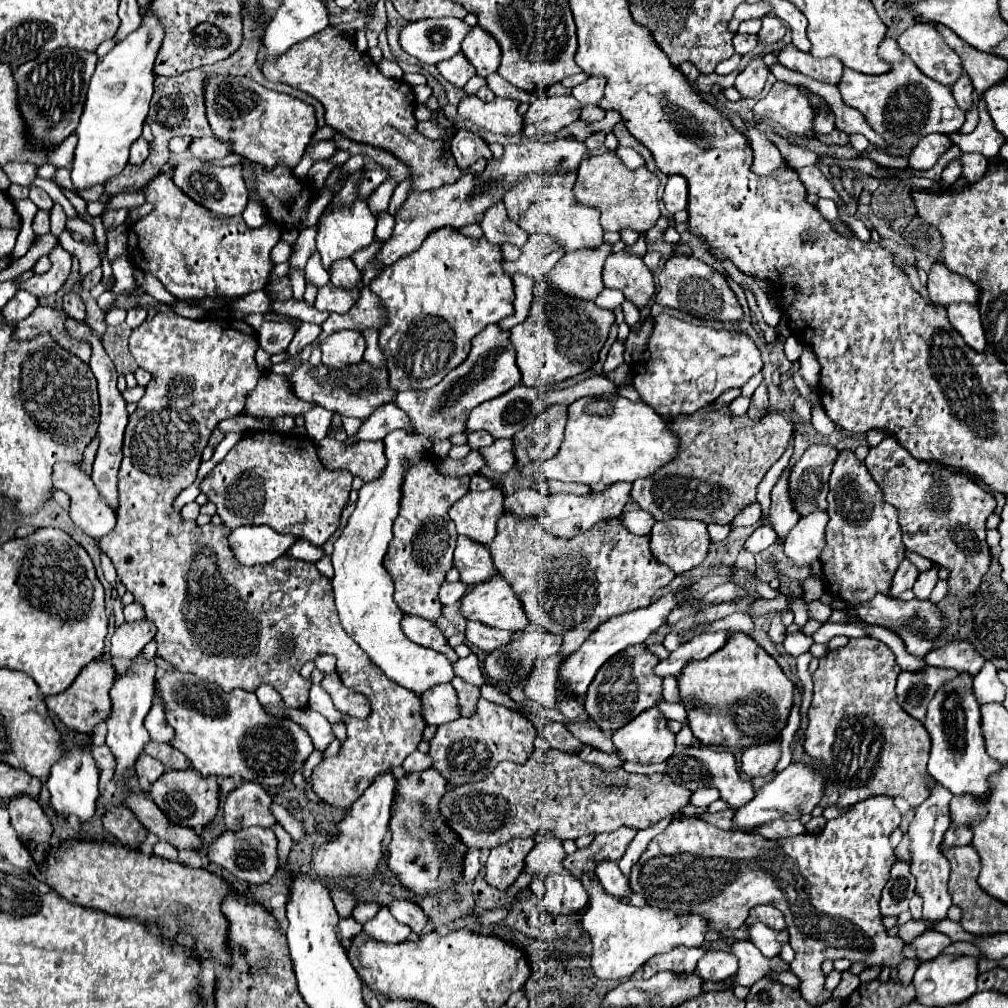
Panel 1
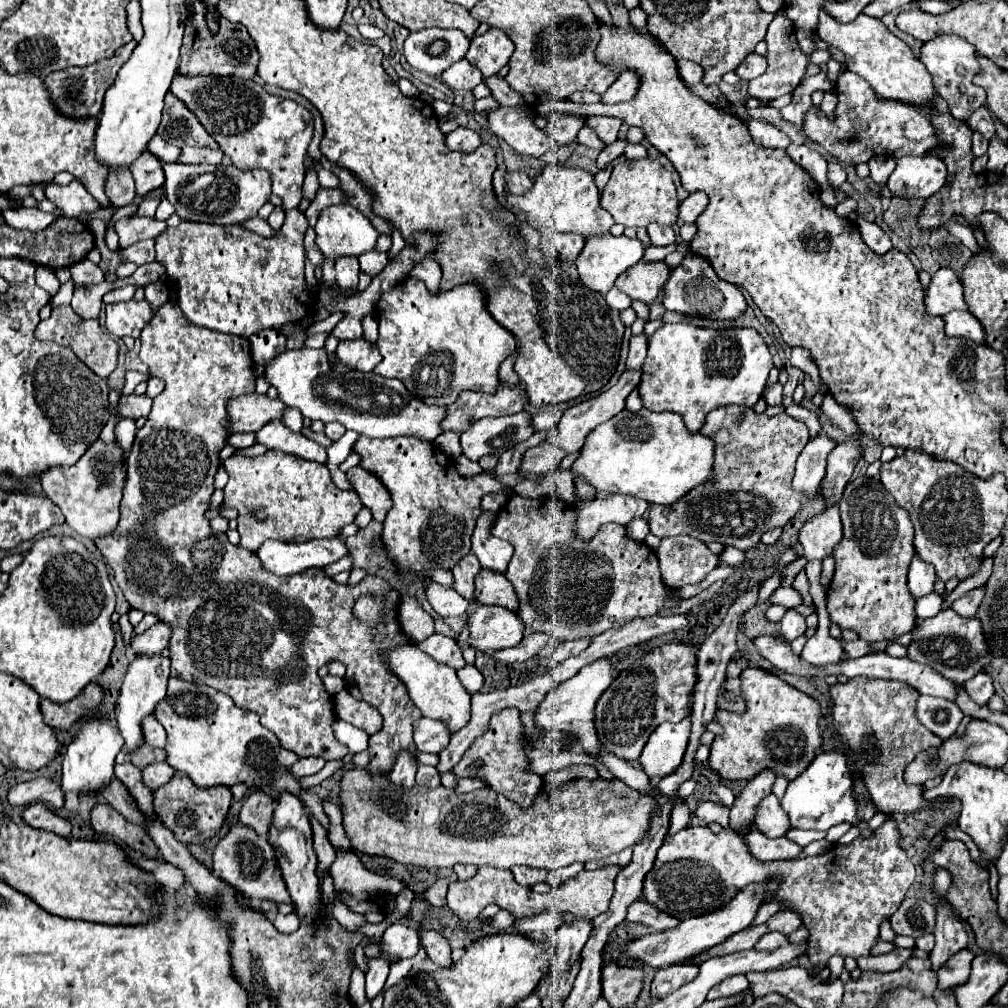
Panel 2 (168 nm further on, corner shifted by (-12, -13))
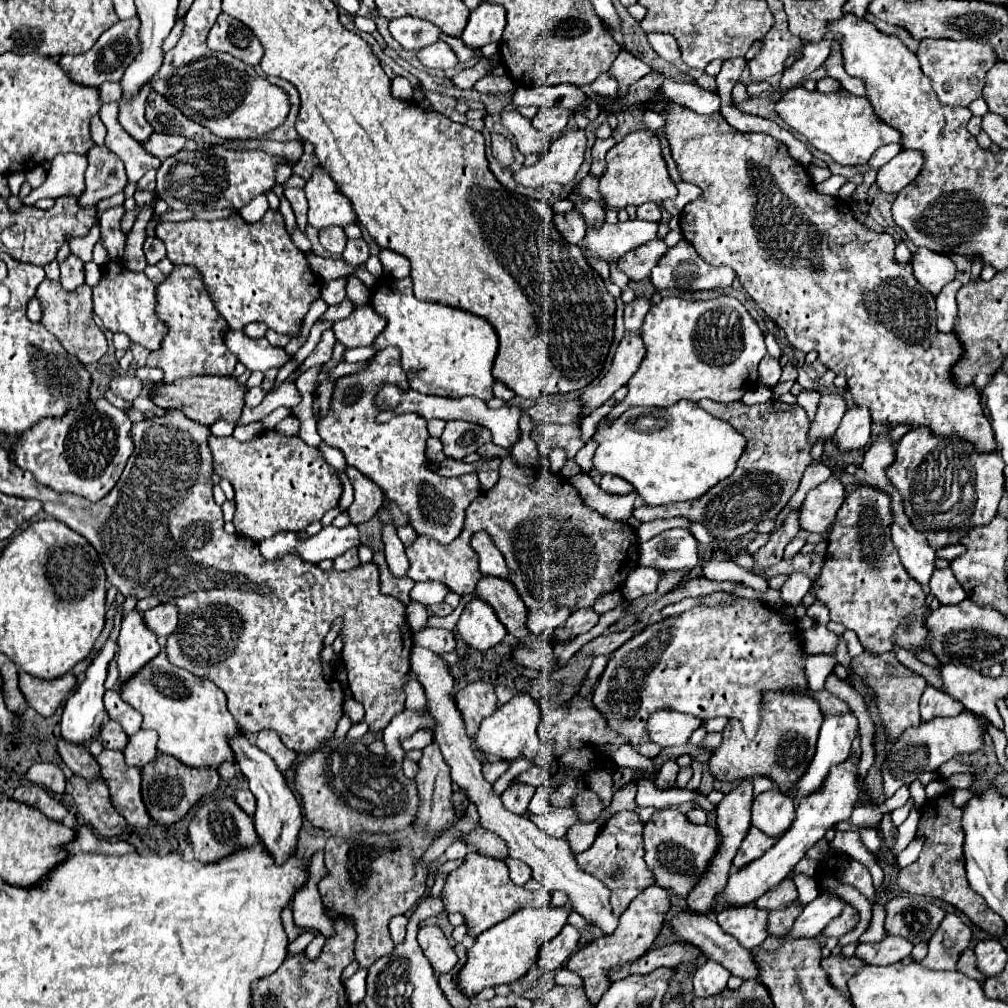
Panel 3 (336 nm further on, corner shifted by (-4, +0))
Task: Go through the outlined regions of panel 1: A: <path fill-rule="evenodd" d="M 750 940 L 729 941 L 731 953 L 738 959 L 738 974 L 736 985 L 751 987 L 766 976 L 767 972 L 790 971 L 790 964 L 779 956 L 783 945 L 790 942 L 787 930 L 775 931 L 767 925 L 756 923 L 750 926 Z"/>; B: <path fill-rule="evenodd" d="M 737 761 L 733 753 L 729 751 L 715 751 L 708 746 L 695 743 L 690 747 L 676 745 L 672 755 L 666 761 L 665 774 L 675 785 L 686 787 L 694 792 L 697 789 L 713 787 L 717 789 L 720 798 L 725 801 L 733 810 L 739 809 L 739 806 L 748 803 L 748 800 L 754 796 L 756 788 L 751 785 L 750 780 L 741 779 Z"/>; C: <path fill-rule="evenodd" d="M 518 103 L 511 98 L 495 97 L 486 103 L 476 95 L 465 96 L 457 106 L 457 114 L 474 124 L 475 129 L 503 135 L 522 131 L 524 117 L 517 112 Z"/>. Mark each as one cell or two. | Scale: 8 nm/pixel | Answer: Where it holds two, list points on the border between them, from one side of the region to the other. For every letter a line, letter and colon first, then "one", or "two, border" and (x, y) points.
A: two, border (750, 939), (765, 956), (778, 956)
B: one
C: one

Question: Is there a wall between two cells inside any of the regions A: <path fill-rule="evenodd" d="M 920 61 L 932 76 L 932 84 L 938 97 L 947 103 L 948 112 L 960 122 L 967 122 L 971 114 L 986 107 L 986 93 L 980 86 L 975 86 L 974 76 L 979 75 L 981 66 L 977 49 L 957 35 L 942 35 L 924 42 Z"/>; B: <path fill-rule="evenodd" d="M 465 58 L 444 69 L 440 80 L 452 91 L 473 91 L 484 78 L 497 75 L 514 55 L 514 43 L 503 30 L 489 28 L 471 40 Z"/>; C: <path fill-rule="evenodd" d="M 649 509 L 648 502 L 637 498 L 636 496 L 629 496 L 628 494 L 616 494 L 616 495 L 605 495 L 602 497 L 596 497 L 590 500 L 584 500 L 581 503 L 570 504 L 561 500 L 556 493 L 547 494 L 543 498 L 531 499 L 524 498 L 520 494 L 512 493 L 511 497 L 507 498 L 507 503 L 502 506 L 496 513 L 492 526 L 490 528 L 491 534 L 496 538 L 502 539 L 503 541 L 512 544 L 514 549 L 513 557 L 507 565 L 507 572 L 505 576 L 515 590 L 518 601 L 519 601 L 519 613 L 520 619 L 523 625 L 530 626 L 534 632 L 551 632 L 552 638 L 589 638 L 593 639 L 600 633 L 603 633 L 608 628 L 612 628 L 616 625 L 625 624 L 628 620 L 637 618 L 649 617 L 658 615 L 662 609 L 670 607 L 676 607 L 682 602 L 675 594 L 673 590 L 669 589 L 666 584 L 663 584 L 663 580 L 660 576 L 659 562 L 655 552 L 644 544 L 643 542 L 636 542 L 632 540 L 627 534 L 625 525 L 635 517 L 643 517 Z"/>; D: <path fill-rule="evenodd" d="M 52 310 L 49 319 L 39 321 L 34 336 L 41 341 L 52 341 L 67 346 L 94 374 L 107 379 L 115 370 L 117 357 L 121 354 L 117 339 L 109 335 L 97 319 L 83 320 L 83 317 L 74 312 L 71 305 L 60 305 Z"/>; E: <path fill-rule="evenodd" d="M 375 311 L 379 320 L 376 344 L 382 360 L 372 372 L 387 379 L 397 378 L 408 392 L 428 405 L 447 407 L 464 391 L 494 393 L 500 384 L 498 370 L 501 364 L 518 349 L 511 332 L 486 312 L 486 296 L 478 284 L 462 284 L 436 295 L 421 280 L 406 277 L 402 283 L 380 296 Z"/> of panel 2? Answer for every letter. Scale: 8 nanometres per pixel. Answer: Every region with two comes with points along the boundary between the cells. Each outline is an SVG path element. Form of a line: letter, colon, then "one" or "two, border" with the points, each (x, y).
A: one
B: two, border (465, 59), (468, 59), (484, 77)
C: two, border (575, 504), (575, 530), (586, 540), (604, 523), (619, 523), (623, 527)
D: one
E: one

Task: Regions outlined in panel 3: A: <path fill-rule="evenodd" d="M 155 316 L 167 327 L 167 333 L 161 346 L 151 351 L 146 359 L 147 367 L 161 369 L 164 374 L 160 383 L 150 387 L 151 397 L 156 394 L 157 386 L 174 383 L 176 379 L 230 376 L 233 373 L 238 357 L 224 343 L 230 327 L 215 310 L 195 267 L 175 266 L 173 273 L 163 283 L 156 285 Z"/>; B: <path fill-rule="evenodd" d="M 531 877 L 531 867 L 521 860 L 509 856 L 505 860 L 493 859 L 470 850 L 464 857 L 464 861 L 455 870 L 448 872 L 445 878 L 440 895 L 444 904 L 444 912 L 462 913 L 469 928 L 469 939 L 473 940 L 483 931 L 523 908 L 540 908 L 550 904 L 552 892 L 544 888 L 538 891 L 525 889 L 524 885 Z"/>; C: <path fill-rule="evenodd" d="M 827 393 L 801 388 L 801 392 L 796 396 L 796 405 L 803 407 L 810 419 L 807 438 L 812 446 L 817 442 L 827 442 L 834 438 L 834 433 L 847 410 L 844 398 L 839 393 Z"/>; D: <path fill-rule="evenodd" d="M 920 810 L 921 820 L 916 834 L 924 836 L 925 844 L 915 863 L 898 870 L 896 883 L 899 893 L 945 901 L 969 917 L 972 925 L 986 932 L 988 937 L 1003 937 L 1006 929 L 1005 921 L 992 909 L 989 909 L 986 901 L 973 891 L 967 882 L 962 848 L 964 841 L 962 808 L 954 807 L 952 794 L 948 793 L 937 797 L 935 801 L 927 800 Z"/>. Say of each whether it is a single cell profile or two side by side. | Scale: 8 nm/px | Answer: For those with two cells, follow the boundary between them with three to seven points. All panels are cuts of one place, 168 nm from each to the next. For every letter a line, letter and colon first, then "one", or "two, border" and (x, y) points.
A: one
B: two, border (504, 860), (503, 862), (506, 865), (509, 877), (515, 883), (523, 886)
C: two, border (823, 392), (816, 406), (813, 418), (810, 420)
D: one

